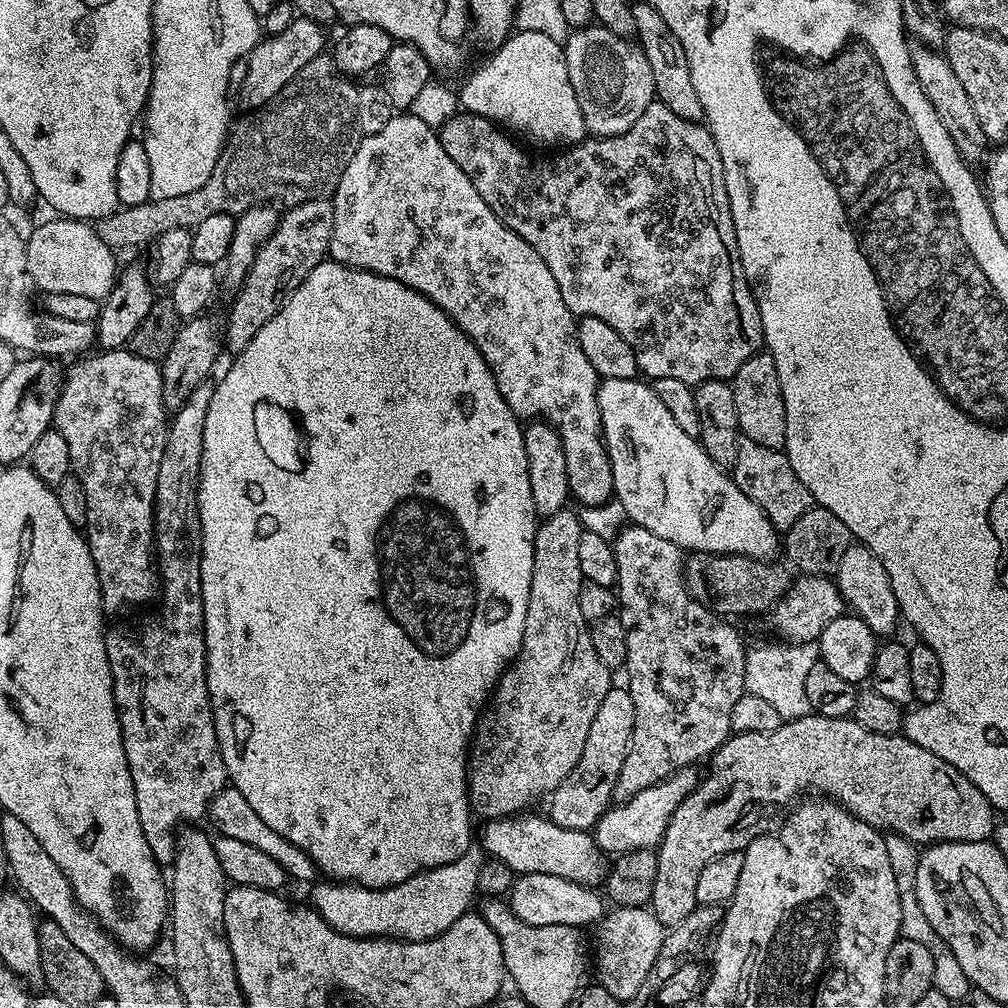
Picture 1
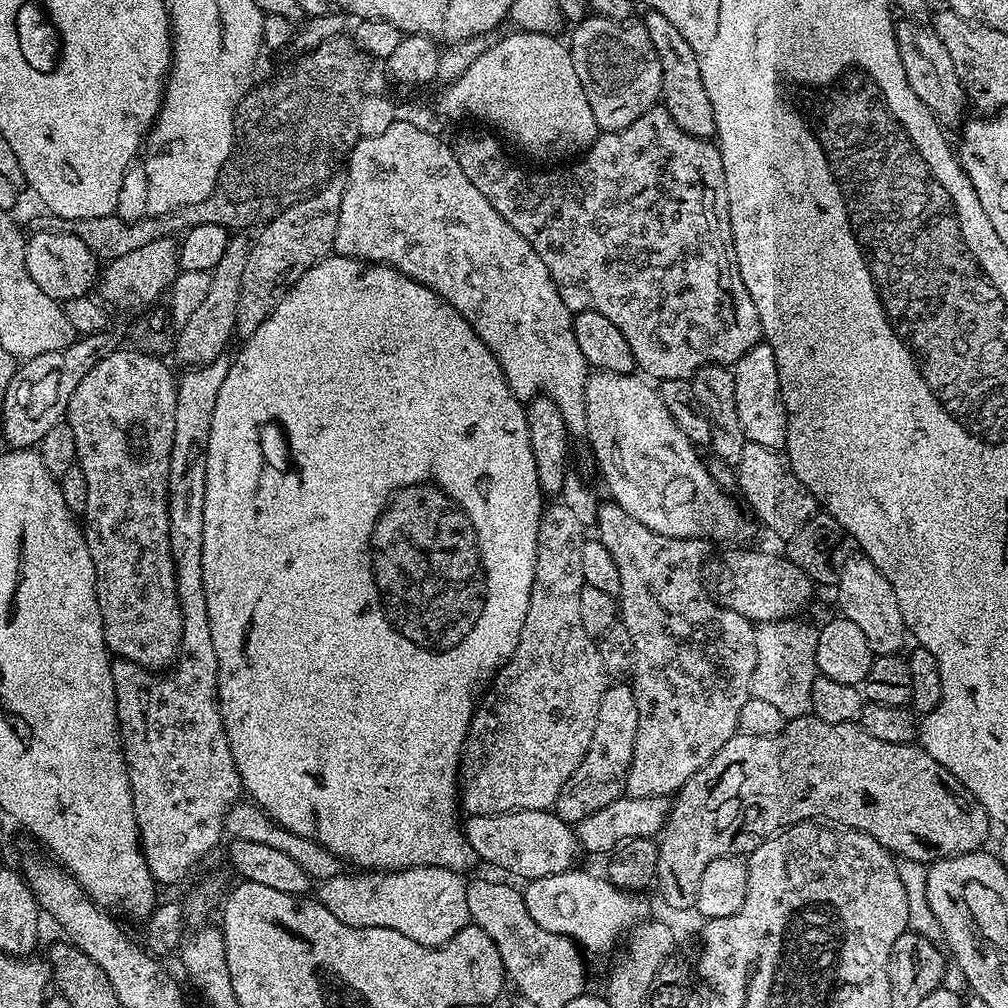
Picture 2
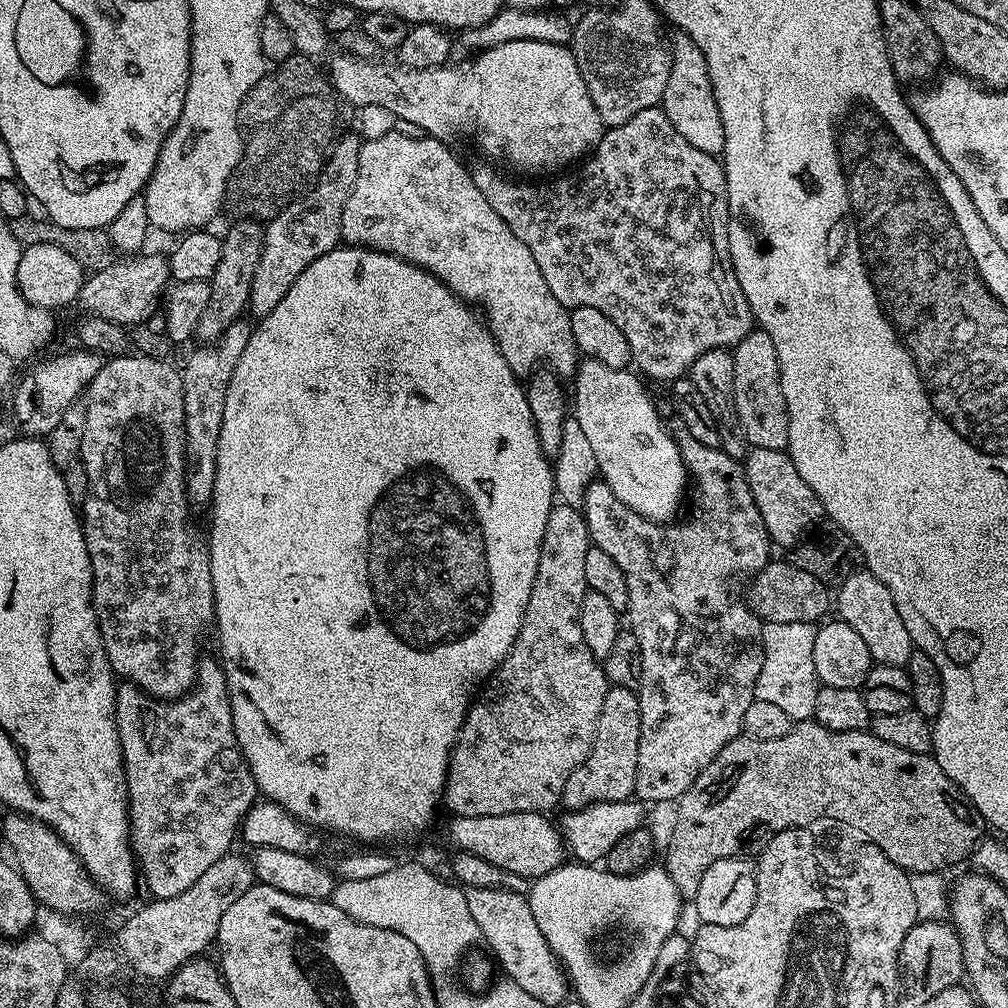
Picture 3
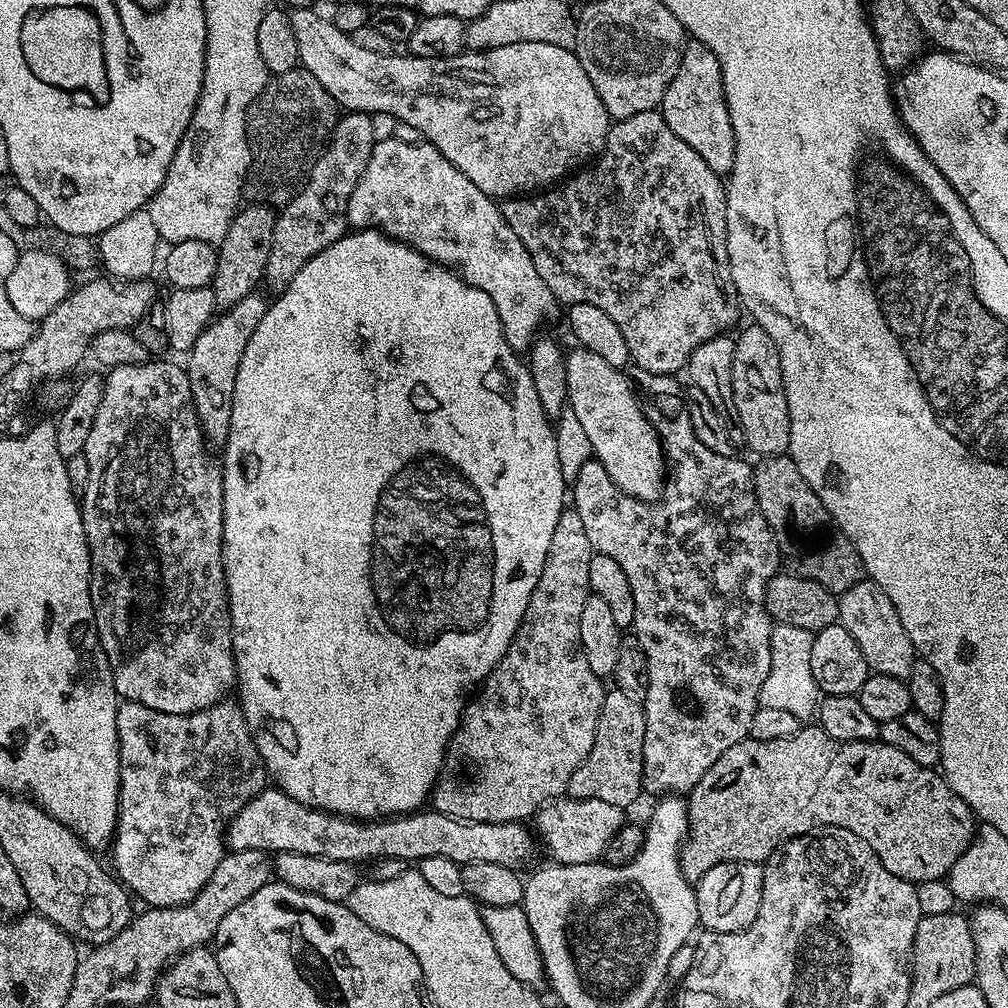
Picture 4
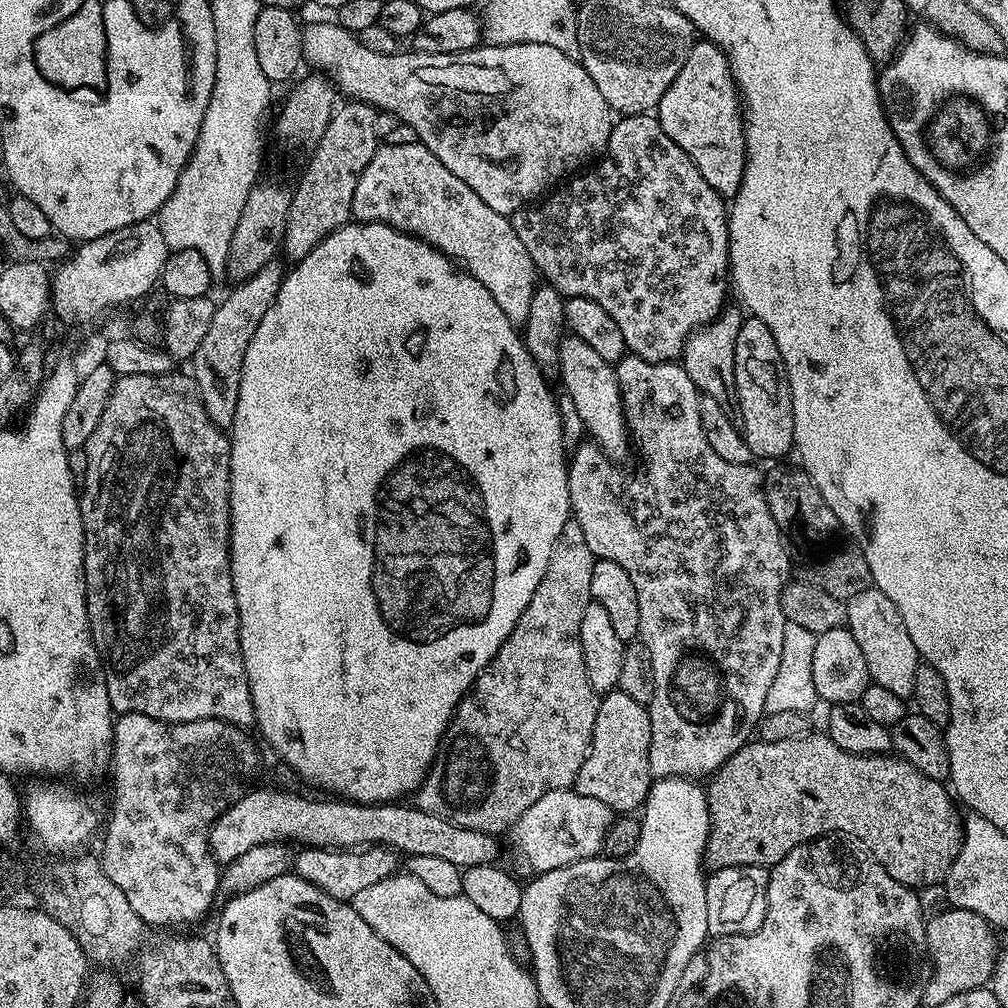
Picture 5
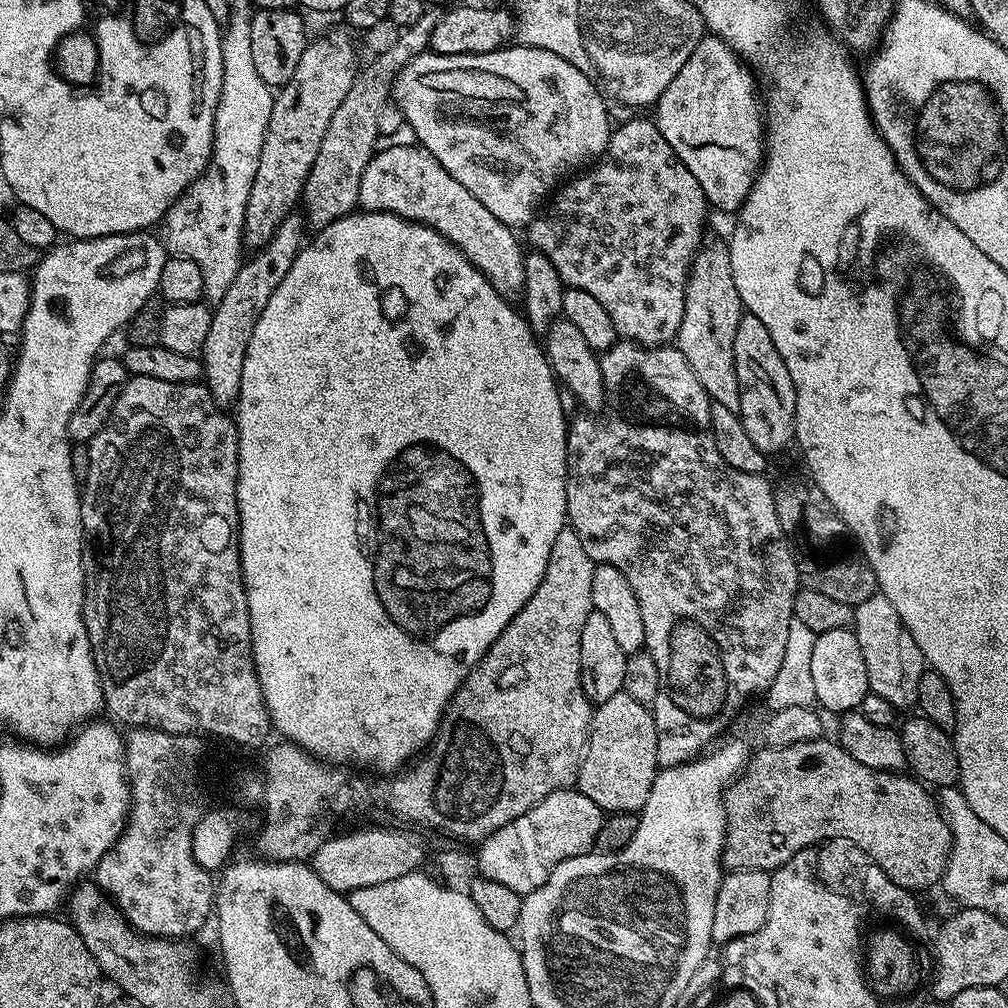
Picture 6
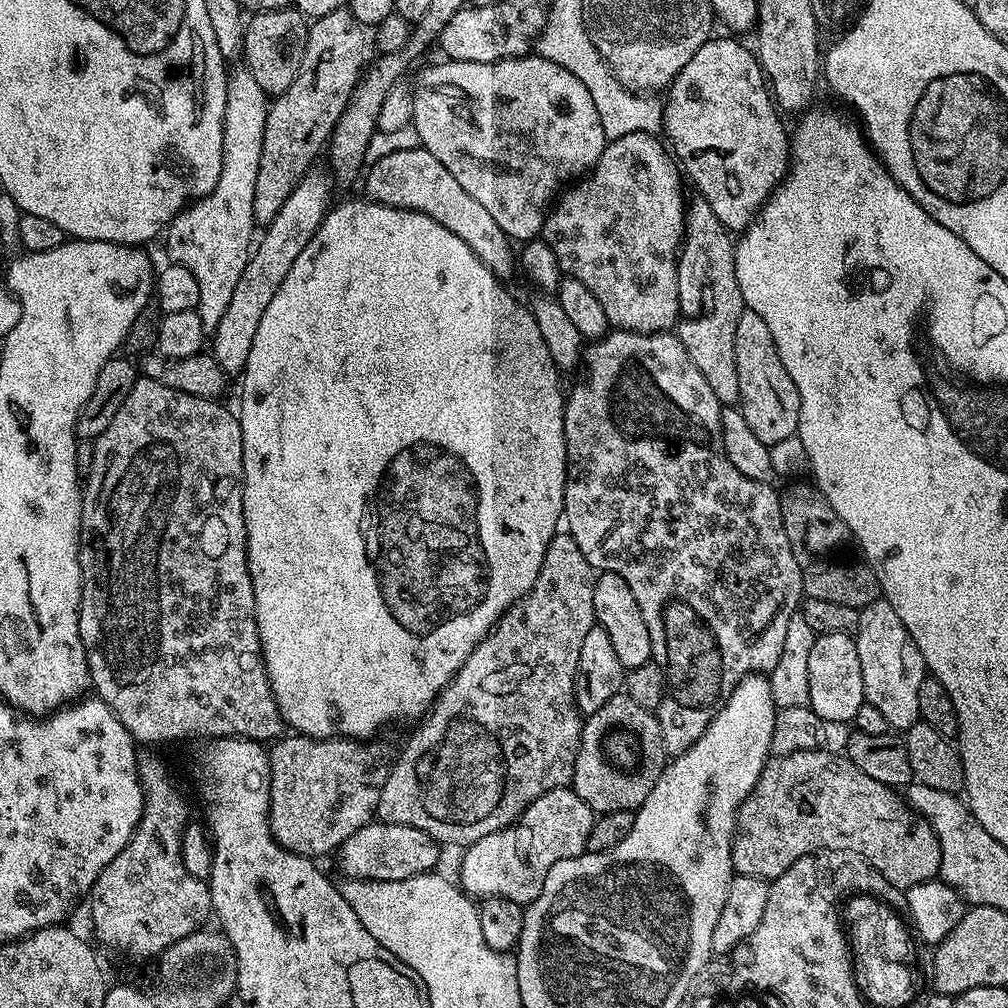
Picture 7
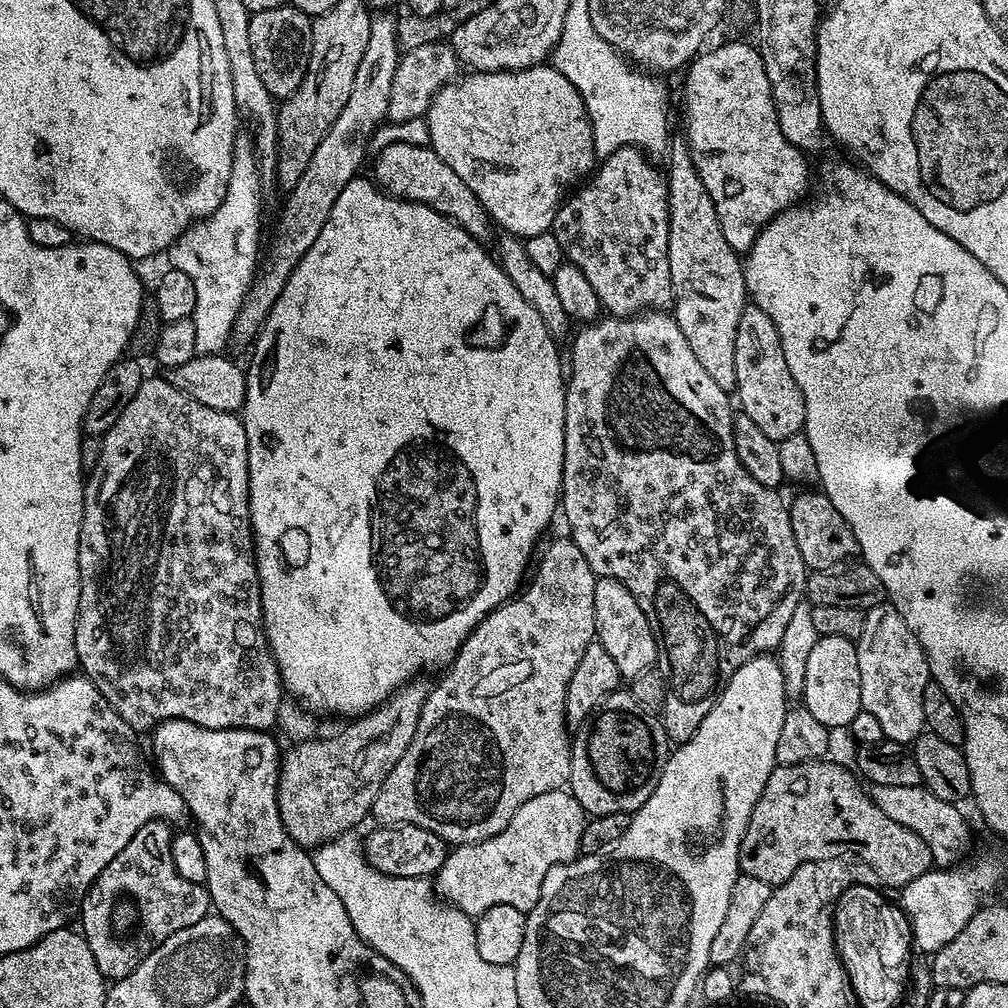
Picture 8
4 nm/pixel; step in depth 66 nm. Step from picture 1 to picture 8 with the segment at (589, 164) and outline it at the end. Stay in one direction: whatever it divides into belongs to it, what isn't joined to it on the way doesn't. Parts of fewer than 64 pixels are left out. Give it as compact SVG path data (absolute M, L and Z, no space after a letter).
M631 147L614 150L614 154L605 157L599 167L595 169L591 179L583 186L577 187L575 191L561 203L560 209L556 212L556 217L550 229L558 238L558 242L562 242L562 250L564 251L567 263L578 266L578 268L586 274L586 278L590 281L590 286L594 286L594 294L598 294L601 309L603 309L605 313L614 316L638 316L653 310L667 309L669 305L673 303L672 275L670 274L670 258L668 257L668 182L665 173L661 171L661 169L659 172L647 159L651 160L642 148Z

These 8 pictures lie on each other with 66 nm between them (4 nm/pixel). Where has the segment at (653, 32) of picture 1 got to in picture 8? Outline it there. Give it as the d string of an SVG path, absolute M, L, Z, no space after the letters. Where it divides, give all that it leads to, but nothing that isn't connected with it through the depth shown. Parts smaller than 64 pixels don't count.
M732 40L729 44L711 48L701 51L683 73L683 131L698 174L706 190L710 190L710 198L714 202L726 242L730 242L736 253L746 254L754 246L764 226L803 197L800 195L808 188L808 164L804 161L807 160L805 153L788 142L782 134L778 114L774 110L770 78L766 78L766 66L762 66L759 47L752 42L743 44L740 40Z

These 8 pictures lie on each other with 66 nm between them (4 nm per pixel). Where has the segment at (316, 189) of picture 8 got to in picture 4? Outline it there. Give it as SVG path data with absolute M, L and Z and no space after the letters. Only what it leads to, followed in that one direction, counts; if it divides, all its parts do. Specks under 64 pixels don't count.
M259 291L251 292L234 306L223 309L208 328L198 334L198 342L194 342L186 354L186 371L190 378L194 410L200 429L204 431L207 447L212 450L223 449L230 434L230 410L234 402L234 378L238 378L238 362L242 362L242 350L246 350L246 342L250 342L254 330L258 330L258 322L262 322L269 306L269 301L263 300L260 295Z

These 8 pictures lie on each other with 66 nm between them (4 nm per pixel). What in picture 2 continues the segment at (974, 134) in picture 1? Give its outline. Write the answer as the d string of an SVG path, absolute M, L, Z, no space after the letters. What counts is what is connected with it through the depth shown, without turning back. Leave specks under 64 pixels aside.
M907 18L899 19L895 28L895 41L898 42L899 58L902 59L906 80L914 94L939 120L945 129L959 129L965 123L964 110L968 108L968 99L964 87L958 82L954 71L954 62L946 51L946 46L931 27L919 21Z

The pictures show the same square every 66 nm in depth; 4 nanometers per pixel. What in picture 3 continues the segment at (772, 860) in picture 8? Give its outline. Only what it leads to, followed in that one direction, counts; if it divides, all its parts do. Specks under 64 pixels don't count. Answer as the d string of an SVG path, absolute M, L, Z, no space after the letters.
M815 719L793 723L782 738L755 740L743 734L737 736L698 774L694 786L686 790L675 808L676 821L668 836L668 853L662 867L670 874L680 897L688 902L695 901L698 882L714 862L741 855L751 840L764 842L790 828L808 828L815 820L837 820L848 828L857 828L861 837L879 846L890 862L909 874L943 873L947 864L965 863L986 831L979 810L938 766L935 756L882 742L871 730L826 730Z

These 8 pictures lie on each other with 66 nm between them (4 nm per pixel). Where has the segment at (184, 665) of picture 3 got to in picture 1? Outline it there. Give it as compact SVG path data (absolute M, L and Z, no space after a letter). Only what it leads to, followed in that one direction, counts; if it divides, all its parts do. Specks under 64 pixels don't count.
M104 350L99 353L101 356L89 355L81 359L80 364L72 373L67 373L60 389L60 397L56 399L55 431L66 438L70 448L70 462L72 463L71 475L77 476L86 490L86 506L88 507L88 523L86 525L86 539L88 549L94 558L94 566L98 574L100 583L100 597L104 603L105 611L109 613L120 610L124 607L132 607L134 604L142 604L152 599L155 594L157 597L159 587L159 577L157 567L154 565L154 525L152 523L152 509L154 507L154 497L158 486L158 466L162 462L162 454L159 449L166 446L168 437L168 425L170 423L170 413L164 407L162 398L162 374L160 373L159 363L155 360L138 358L138 354L127 350Z

